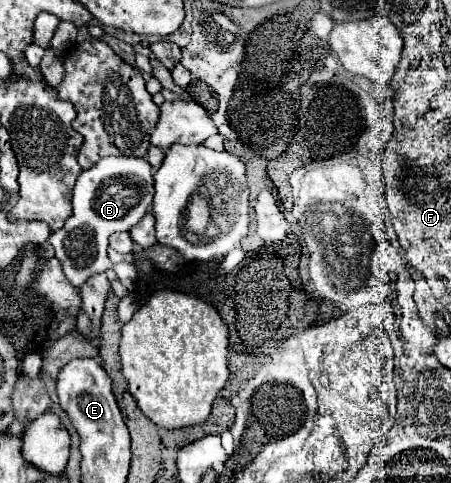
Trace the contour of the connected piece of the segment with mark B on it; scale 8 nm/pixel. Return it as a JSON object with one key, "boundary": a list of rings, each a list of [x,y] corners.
{"boundary":[[[106,157],[100,159],[94,167],[88,171],[82,171],[78,177],[74,191],[72,191],[72,205],[74,215],[66,219],[64,227],[50,235],[50,243],[40,247],[38,252],[26,252],[20,259],[20,269],[16,273],[16,287],[22,291],[30,289],[32,285],[34,269],[40,259],[49,259],[55,256],[60,259],[66,279],[80,289],[82,283],[96,275],[104,273],[106,269],[115,271],[120,282],[129,290],[136,289],[138,272],[133,264],[132,253],[118,253],[110,247],[110,235],[112,233],[128,233],[130,227],[134,227],[150,209],[152,197],[154,197],[154,179],[152,179],[152,167],[146,159],[134,159],[134,157]]]}

